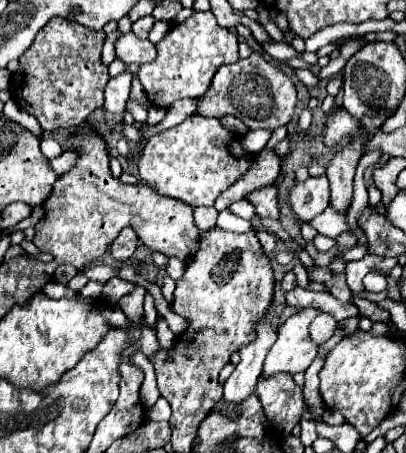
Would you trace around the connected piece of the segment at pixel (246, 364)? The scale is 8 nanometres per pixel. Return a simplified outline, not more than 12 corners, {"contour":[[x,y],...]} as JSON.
{"contour":[[272,306],[242,348],[222,402],[238,406],[254,394],[264,358],[276,342]]}

